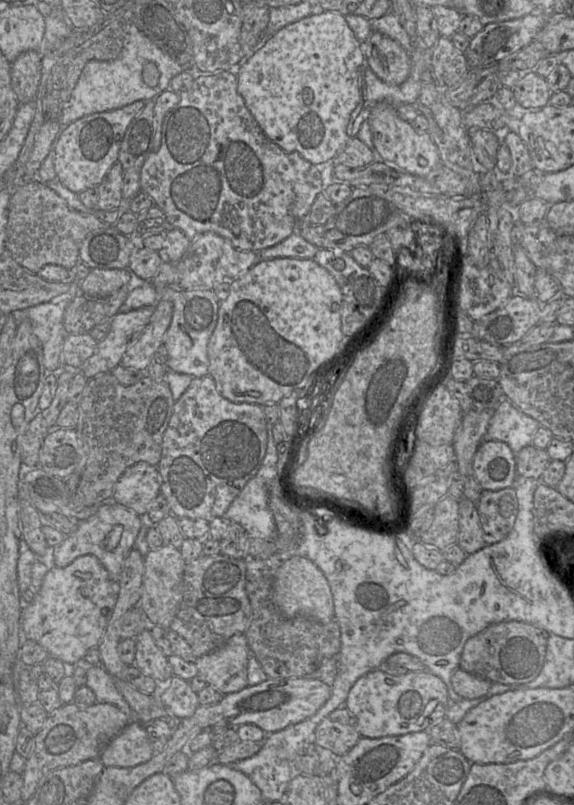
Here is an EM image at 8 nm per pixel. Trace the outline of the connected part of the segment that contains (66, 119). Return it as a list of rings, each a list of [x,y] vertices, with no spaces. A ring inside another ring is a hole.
[[[132,21],[128,22],[124,46],[119,57],[112,61],[91,60],[83,68],[69,100],[62,108],[59,131],[51,145],[50,152],[42,162],[34,180],[46,184],[56,178],[54,149],[61,133],[72,122],[90,114],[119,109],[135,101],[154,100],[161,92],[169,88],[171,79],[182,71],[183,68],[142,34]],[[149,62],[154,63],[160,73],[159,83],[155,87],[147,86],[143,80],[143,69]]]

